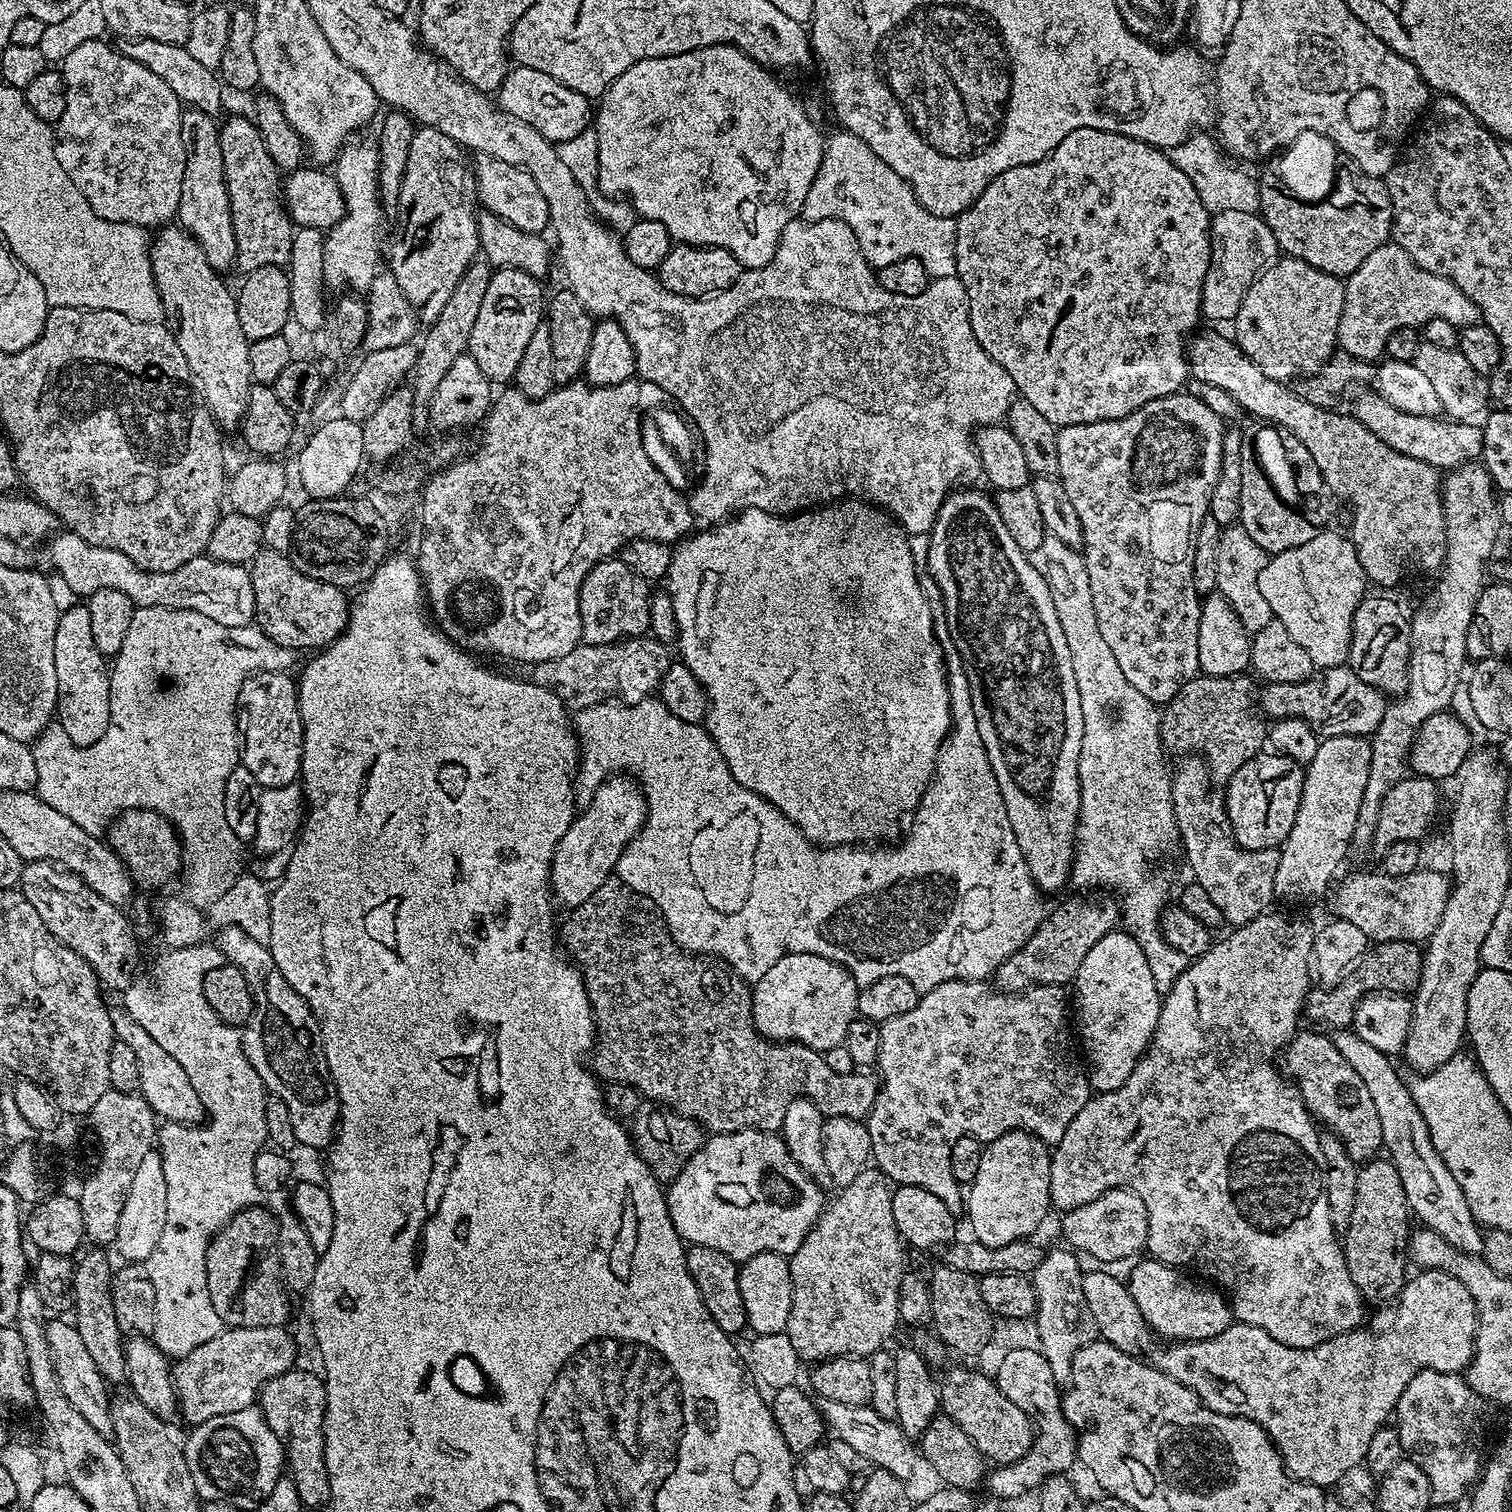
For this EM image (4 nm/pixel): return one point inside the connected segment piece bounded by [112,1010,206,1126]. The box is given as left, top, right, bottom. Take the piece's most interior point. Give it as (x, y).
(164, 1085)

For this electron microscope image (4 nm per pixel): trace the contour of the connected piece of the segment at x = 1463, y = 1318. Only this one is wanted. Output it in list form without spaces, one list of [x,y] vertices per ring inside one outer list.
[[[1425,1268],[1415,1273],[1417,1276],[1407,1281],[1404,1289],[1396,1297],[1391,1306],[1384,1306],[1372,1320],[1372,1328],[1361,1326],[1354,1328],[1350,1332],[1343,1332],[1326,1342],[1322,1342],[1317,1348],[1295,1348],[1286,1346],[1278,1342],[1278,1338],[1272,1338],[1258,1326],[1250,1326],[1243,1322],[1233,1322],[1222,1334],[1218,1334],[1209,1340],[1197,1340],[1195,1342],[1172,1342],[1167,1345],[1165,1352],[1156,1352],[1150,1357],[1151,1363],[1160,1368],[1170,1378],[1182,1382],[1187,1388],[1193,1388],[1200,1396],[1206,1407],[1214,1410],[1223,1416],[1241,1416],[1247,1420],[1253,1420],[1258,1426],[1262,1426],[1268,1432],[1273,1444],[1280,1452],[1280,1457],[1291,1475],[1297,1480],[1303,1480],[1306,1484],[1319,1484],[1329,1486],[1336,1484],[1351,1468],[1356,1468],[1365,1463],[1365,1456],[1371,1439],[1374,1438],[1376,1431],[1385,1427],[1389,1423],[1390,1417],[1396,1411],[1396,1404],[1402,1398],[1402,1390],[1424,1368],[1438,1370],[1439,1372],[1463,1373],[1467,1369],[1468,1363],[1472,1360],[1472,1355],[1476,1349],[1476,1306],[1474,1298],[1470,1296],[1470,1290],[1458,1278],[1446,1274],[1437,1268]]]

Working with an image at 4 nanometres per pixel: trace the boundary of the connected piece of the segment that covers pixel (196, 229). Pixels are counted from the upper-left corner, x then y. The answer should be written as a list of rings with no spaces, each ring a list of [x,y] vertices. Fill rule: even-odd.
[[[185,107],[180,117],[188,157],[182,178],[182,198],[176,211],[178,224],[199,242],[210,266],[214,266],[217,272],[224,274],[227,273],[228,267],[231,269],[236,263],[236,235],[228,193],[228,178],[224,173],[224,154],[220,141],[221,125],[217,117],[197,108]]]

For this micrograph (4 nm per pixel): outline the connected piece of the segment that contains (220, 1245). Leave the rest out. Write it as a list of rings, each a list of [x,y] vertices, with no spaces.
[[[264,1206],[243,1208],[213,1236],[208,1246],[210,1298],[223,1323],[230,1328],[279,1328],[292,1312],[278,1255],[280,1225],[277,1217],[272,1217],[266,1209]]]

